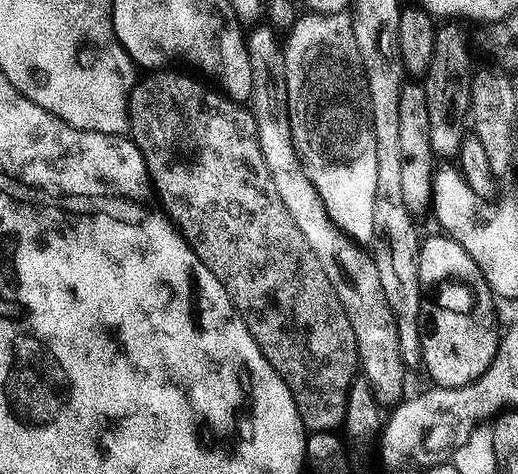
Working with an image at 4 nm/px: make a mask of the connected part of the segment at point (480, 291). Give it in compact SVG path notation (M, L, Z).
M438 232L435 238L421 243L418 248L418 271L420 272L420 288L422 289L422 304L425 317L430 317L430 323L425 323L425 333L420 338L420 360L430 373L430 382L435 386L467 386L492 364L498 351L500 341L500 326L494 319L495 295L490 293L490 286L484 280L480 268L476 268L476 260L464 252L464 248L445 233Z

